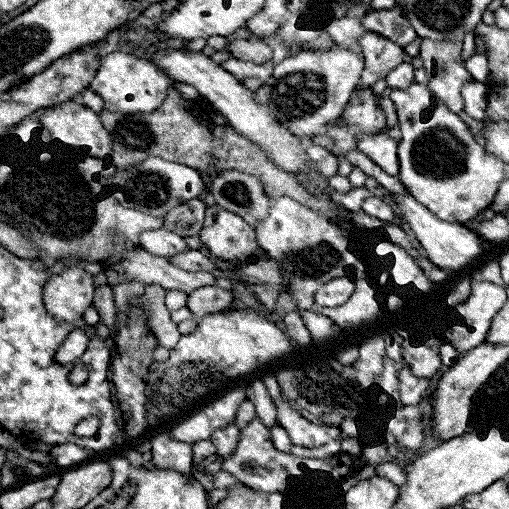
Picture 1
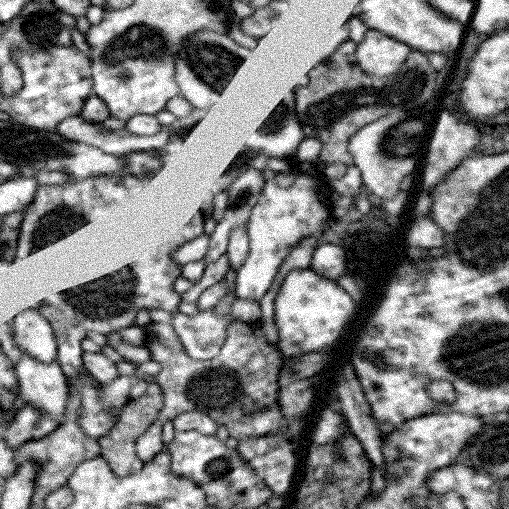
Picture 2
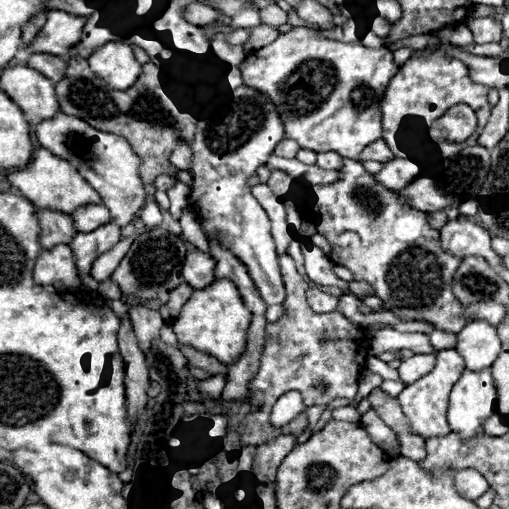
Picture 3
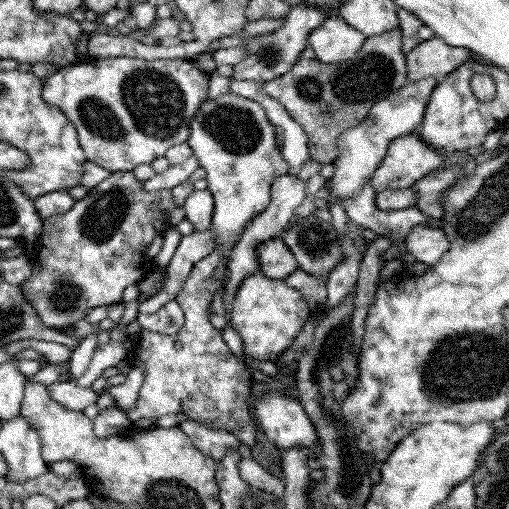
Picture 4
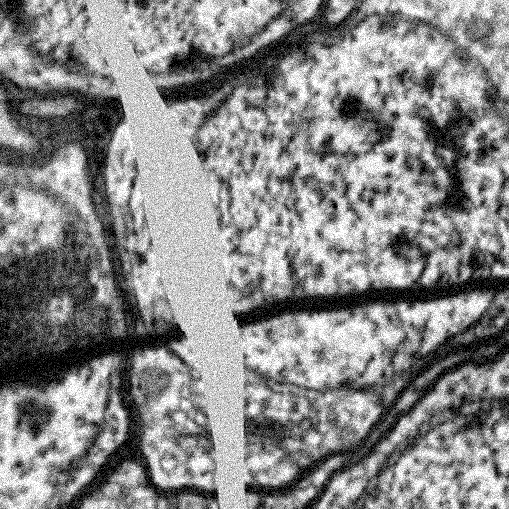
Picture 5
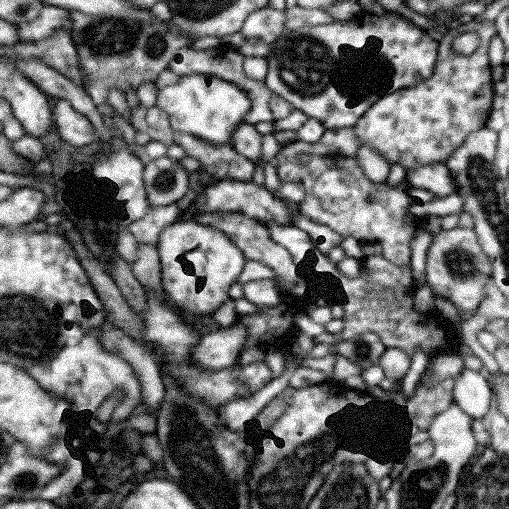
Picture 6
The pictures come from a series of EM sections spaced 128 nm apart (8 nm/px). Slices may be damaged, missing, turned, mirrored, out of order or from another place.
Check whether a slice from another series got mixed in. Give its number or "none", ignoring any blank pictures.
5

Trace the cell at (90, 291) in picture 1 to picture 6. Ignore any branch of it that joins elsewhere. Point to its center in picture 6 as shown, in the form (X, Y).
(22, 206)

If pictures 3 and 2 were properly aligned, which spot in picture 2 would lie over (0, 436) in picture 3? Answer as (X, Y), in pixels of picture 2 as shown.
(501, 400)

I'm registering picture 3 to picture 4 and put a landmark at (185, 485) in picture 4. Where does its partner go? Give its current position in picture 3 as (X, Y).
(317, 474)

